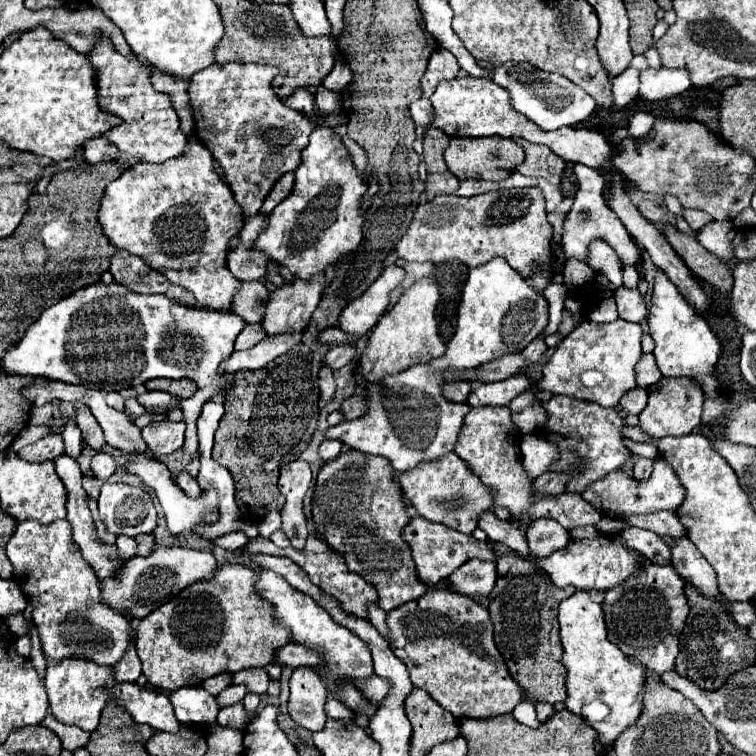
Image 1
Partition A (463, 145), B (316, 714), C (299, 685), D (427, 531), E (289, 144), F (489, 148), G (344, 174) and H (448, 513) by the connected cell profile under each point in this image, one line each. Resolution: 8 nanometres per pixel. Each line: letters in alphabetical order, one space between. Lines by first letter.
A F
B C
D
E
G
H

